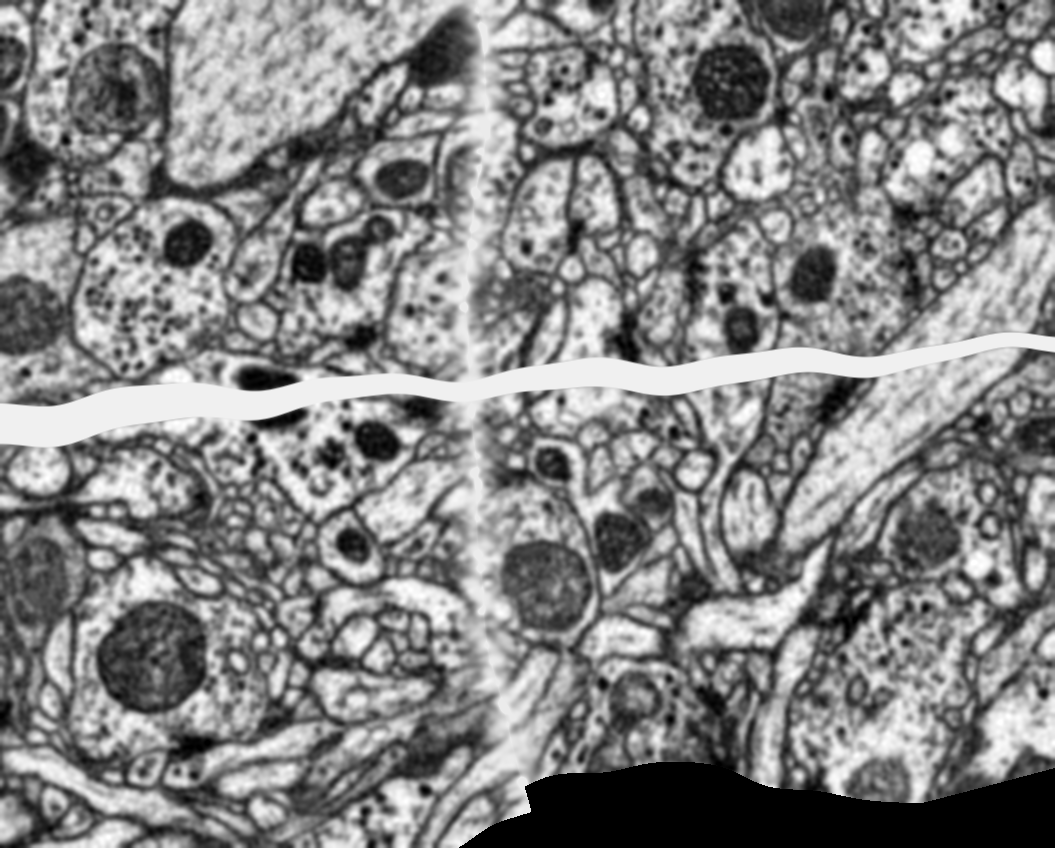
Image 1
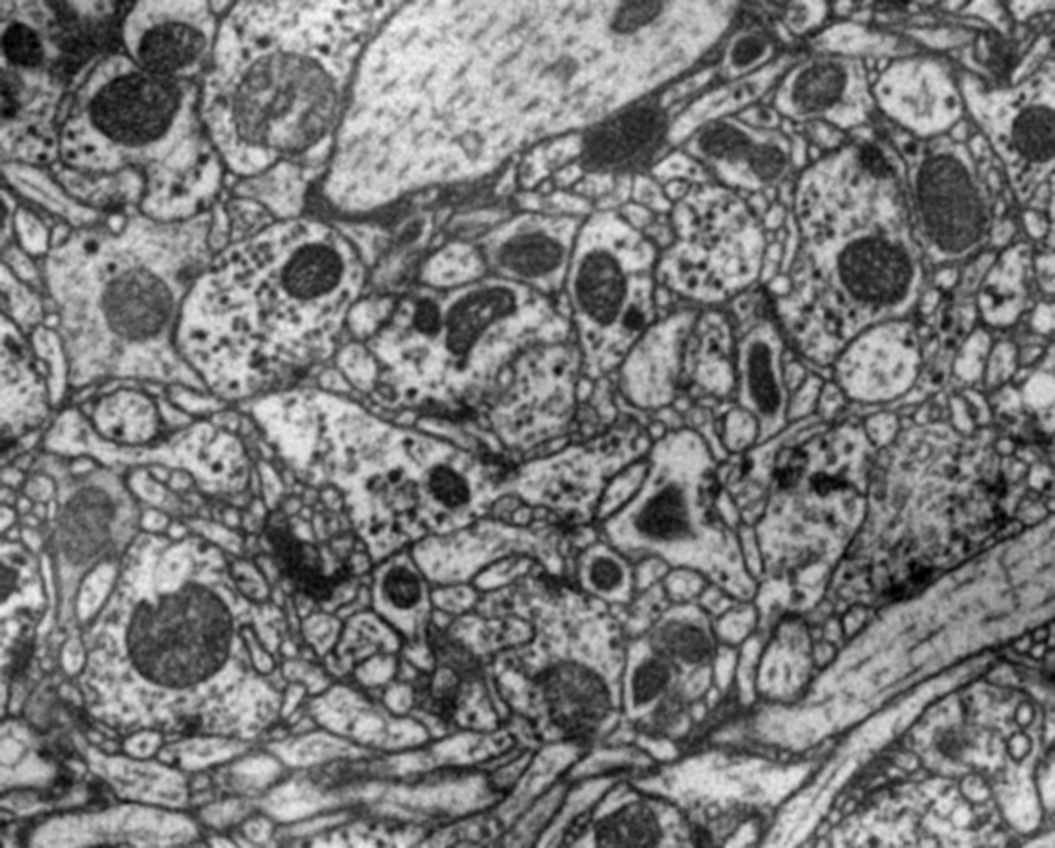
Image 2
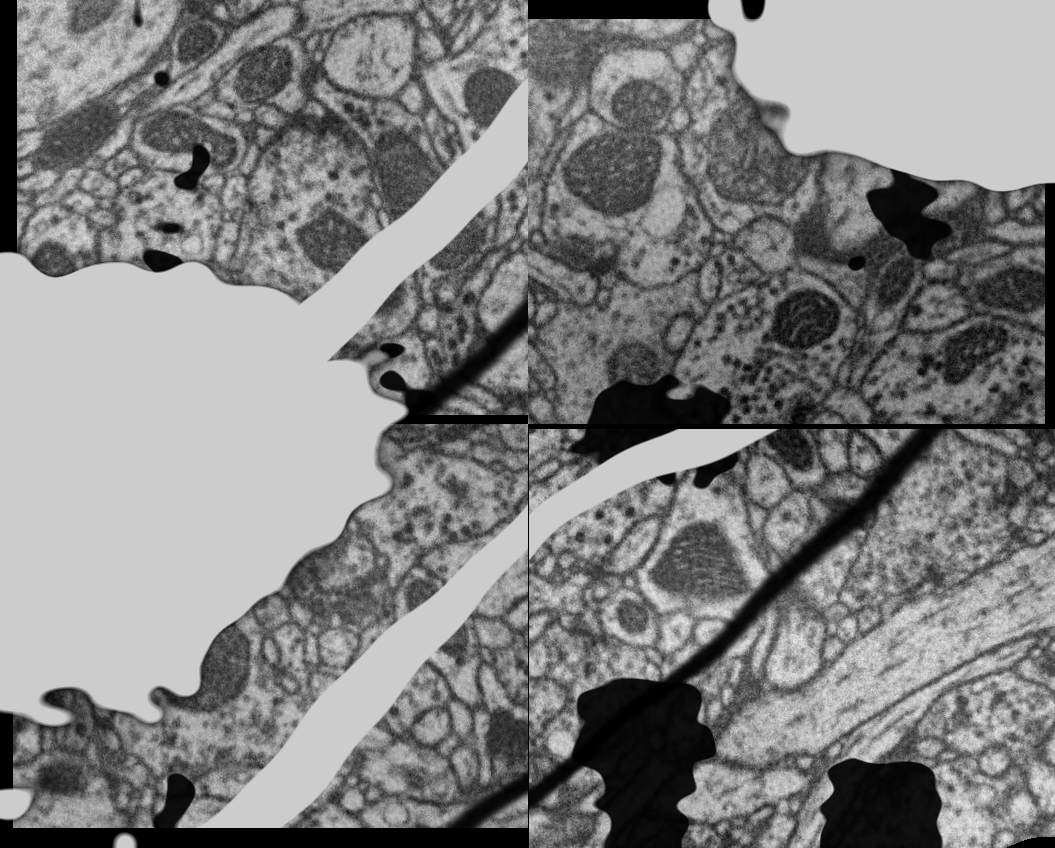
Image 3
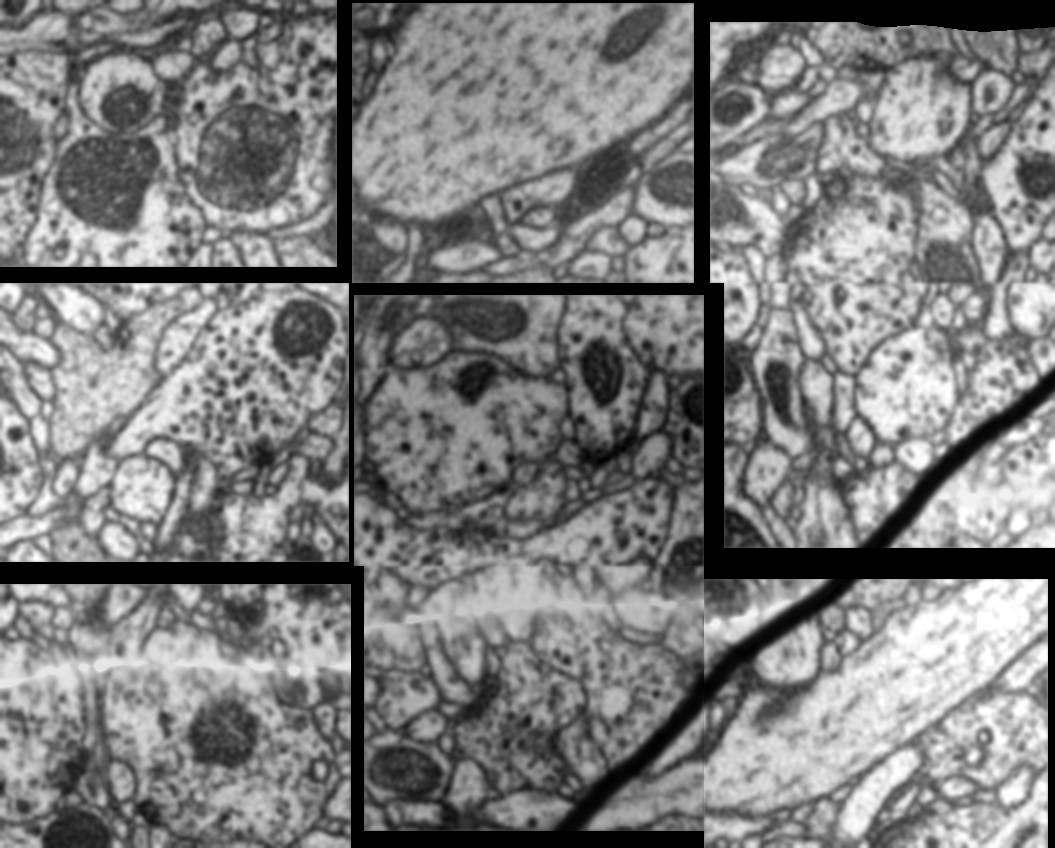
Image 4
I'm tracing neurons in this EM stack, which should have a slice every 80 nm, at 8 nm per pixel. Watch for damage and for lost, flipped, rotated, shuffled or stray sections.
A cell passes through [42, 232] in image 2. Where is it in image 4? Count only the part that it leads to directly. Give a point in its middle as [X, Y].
[7, 292]

